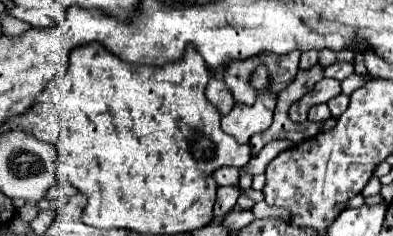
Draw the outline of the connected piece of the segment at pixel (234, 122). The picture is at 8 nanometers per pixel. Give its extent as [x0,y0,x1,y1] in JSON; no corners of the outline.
[222,67,276,143]

